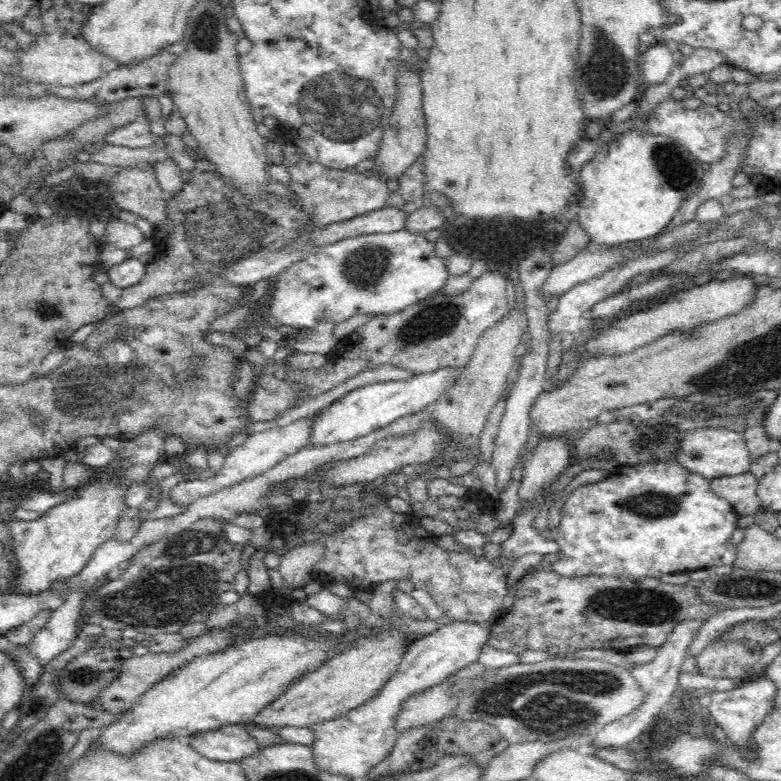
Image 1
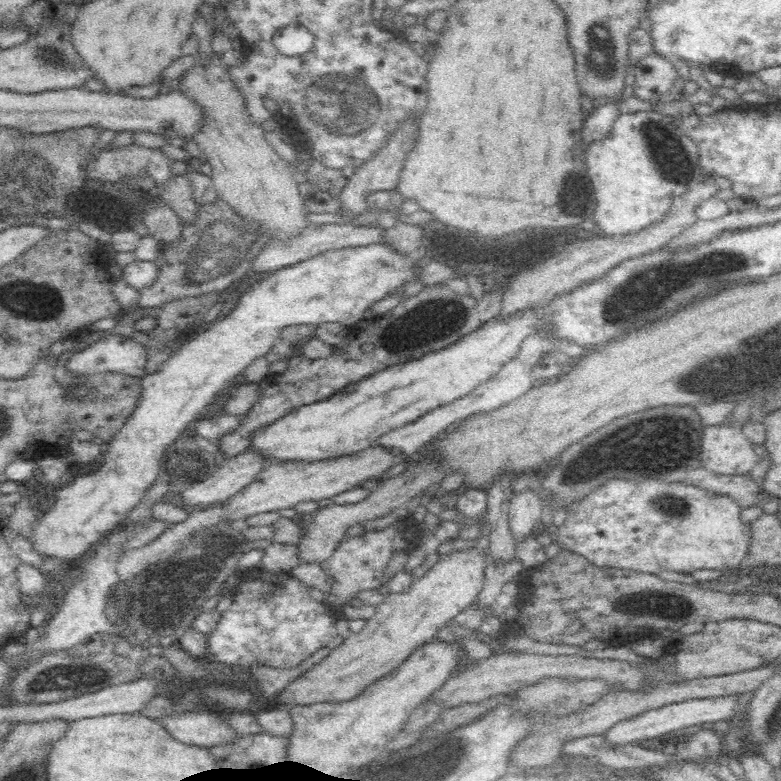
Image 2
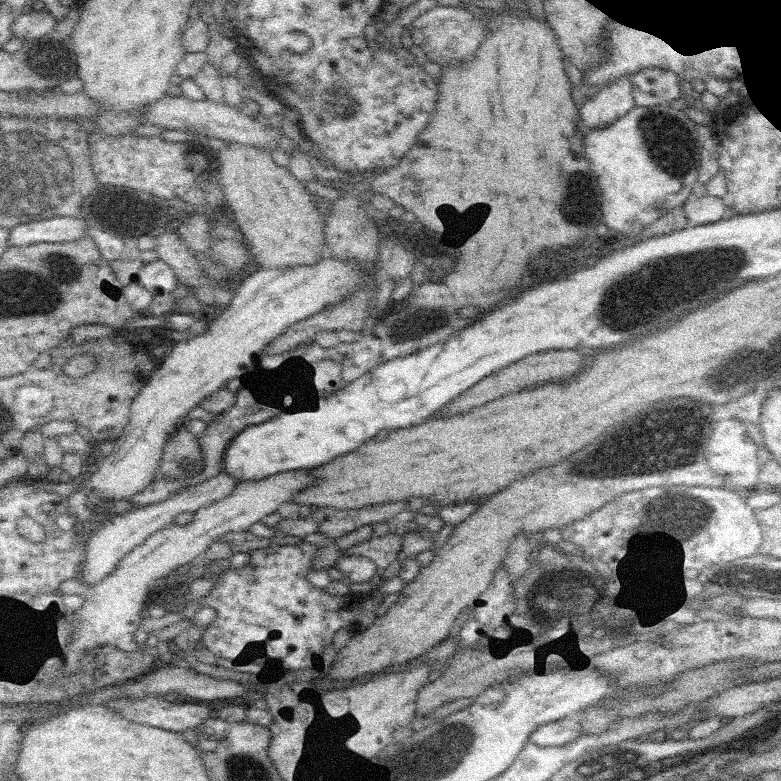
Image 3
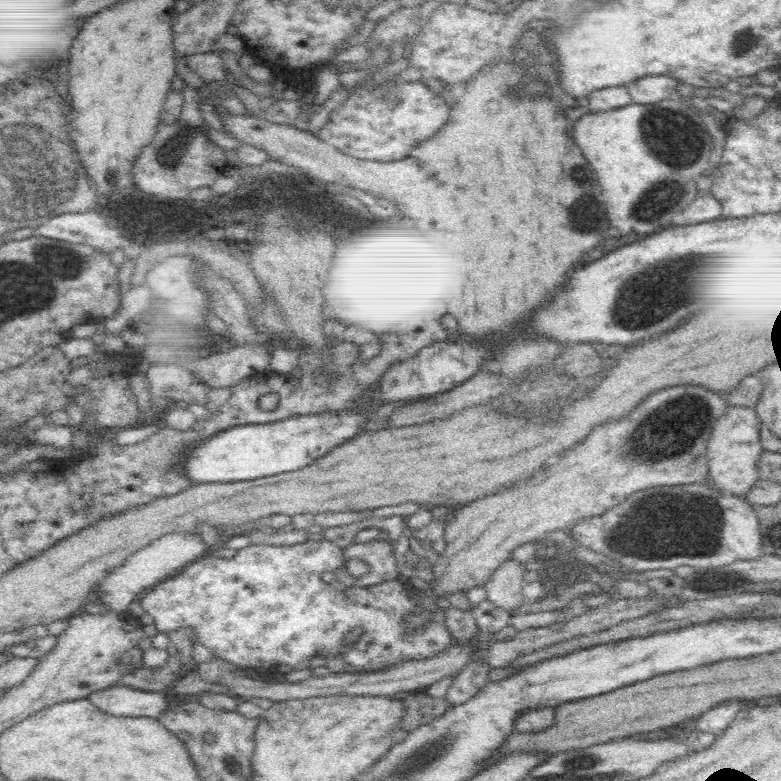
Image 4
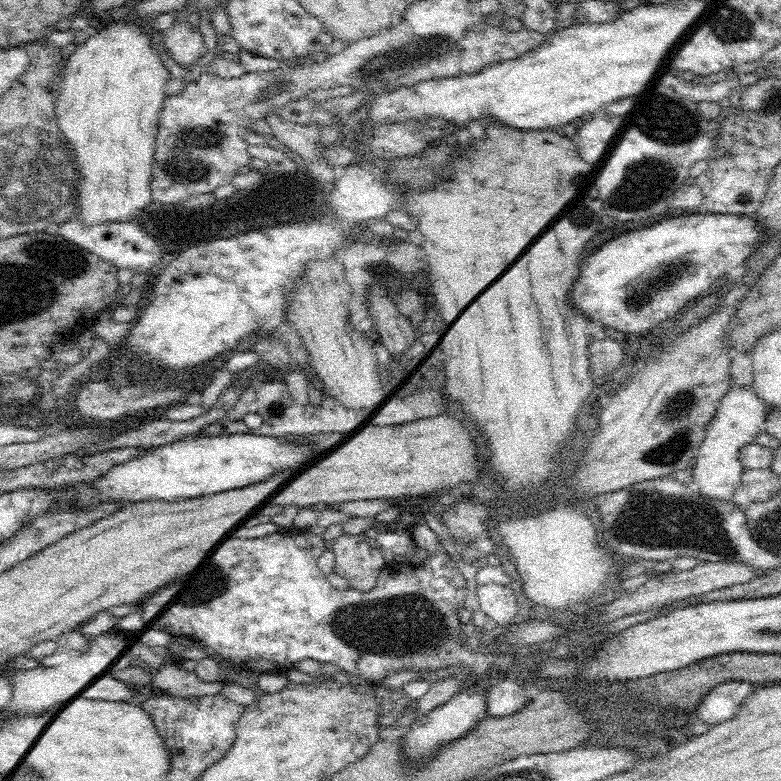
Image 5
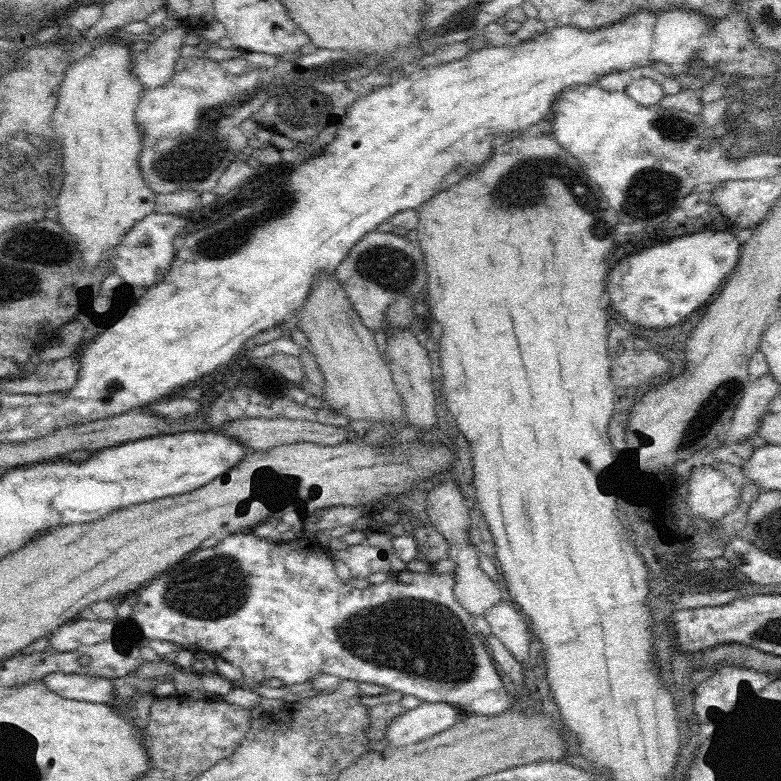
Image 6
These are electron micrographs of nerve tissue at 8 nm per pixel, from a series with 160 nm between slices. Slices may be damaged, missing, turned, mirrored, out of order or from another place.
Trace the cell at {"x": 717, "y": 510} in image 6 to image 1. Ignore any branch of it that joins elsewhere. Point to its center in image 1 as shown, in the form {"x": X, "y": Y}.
{"x": 711, "y": 452}

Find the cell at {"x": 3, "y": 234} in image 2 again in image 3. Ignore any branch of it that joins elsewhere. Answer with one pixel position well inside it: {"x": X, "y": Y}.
{"x": 53, "y": 230}

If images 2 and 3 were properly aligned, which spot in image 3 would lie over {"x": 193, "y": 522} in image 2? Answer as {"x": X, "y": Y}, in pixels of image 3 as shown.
{"x": 193, "y": 522}

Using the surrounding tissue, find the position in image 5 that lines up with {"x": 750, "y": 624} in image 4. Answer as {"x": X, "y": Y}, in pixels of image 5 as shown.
{"x": 747, "y": 621}

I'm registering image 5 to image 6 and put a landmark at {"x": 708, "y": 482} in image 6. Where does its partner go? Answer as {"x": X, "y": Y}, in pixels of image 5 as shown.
{"x": 702, "y": 476}

